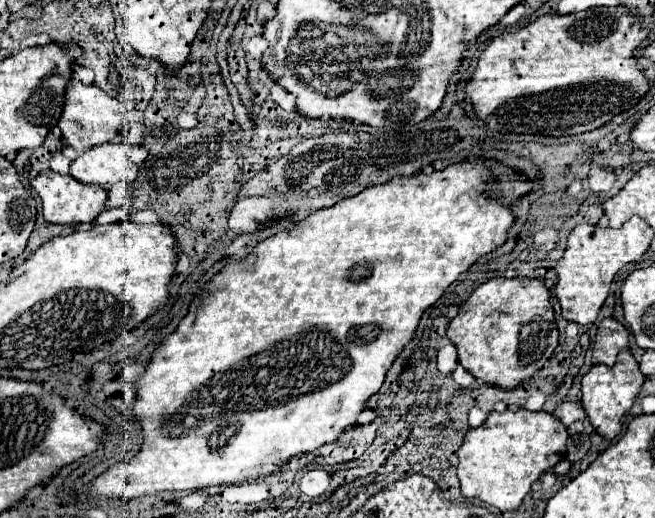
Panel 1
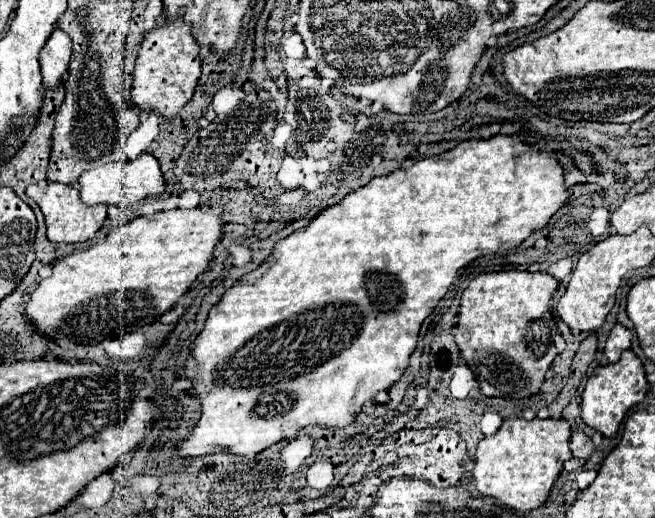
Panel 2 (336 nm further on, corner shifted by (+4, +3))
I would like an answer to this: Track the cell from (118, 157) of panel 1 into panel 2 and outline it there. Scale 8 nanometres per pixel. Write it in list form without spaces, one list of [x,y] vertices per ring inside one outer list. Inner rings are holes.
[[[141,154],[133,162],[125,164],[105,164],[95,170],[87,170],[79,178],[81,184],[81,200],[89,206],[95,204],[117,204],[121,208],[129,208],[145,198],[159,196],[165,192],[165,180],[159,168],[159,162],[151,154]]]

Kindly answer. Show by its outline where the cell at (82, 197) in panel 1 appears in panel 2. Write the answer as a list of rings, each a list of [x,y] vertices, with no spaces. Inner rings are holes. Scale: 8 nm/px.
[[[39,182],[27,186],[27,196],[35,200],[35,204],[41,208],[47,224],[47,238],[51,242],[65,242],[65,244],[75,244],[75,242],[87,242],[91,240],[97,230],[103,226],[107,218],[107,206],[87,206],[81,202],[79,192],[75,186],[65,186],[57,182]]]

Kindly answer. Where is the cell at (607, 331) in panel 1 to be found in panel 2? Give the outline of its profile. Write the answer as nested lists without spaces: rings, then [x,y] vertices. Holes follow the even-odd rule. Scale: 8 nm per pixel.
[[[615,324],[609,338],[607,338],[607,346],[605,346],[605,356],[609,362],[617,362],[621,358],[621,352],[631,348],[631,330],[627,330],[621,324]]]

